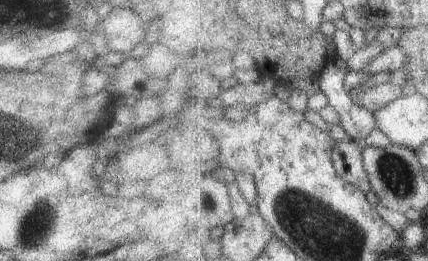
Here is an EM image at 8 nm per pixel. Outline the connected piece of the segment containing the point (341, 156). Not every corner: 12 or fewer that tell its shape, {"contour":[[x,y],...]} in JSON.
{"contour":[[354,139],[341,140],[331,154],[336,172],[370,192],[363,149]]}

